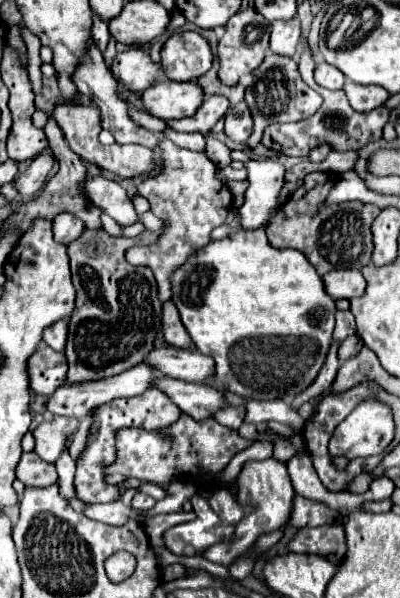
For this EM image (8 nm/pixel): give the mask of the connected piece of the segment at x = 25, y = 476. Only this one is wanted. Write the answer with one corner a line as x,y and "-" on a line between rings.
23,452
17,466
17,478
25,486
49,486
57,482
57,470
53,464
43,462
35,452

